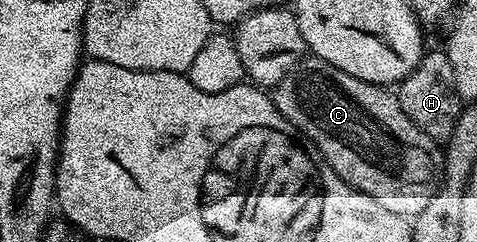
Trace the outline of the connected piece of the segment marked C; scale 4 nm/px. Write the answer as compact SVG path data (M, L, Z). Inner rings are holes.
M310 54L299 60L298 65L272 88L272 99L280 114L288 118L320 150L320 154L336 170L336 174L350 188L376 198L384 210L415 218L428 206L434 196L434 163L439 163L439 145L424 130L420 130L404 114L397 95L389 87L344 74L336 66L324 62L319 56Z

